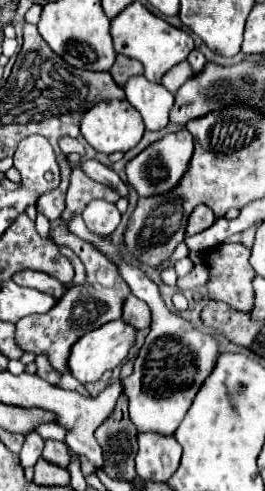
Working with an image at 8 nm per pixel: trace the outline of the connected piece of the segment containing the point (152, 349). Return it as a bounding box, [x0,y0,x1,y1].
[67,214,220,434]

